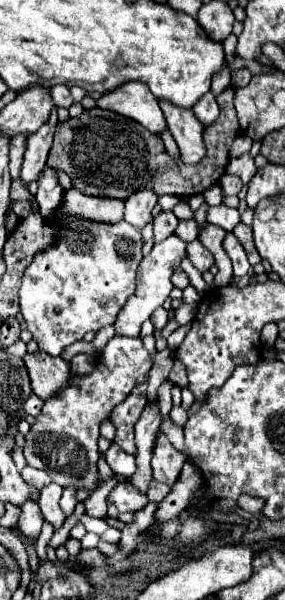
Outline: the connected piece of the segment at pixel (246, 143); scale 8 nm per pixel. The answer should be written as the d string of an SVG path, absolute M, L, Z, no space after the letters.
M240 134L240 136L234 140L232 148L230 148L230 158L236 158L236 156L242 156L242 154L246 154L246 152L250 150L250 146L252 146L250 138L246 138L244 134Z

